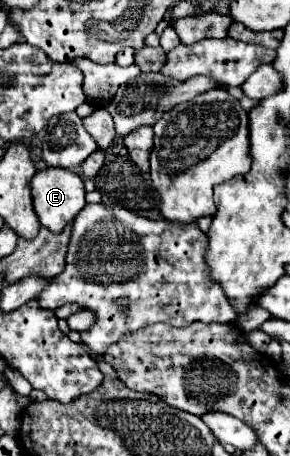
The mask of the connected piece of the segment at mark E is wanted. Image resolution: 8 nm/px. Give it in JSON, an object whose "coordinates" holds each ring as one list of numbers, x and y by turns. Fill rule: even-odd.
{"coordinates":[[47,167,43,171,37,171,31,181,31,197,33,197,33,209,41,221,43,227,47,227,51,233,61,233,67,223,71,223,77,213,85,207,85,187,77,173,69,169,53,169]]}

